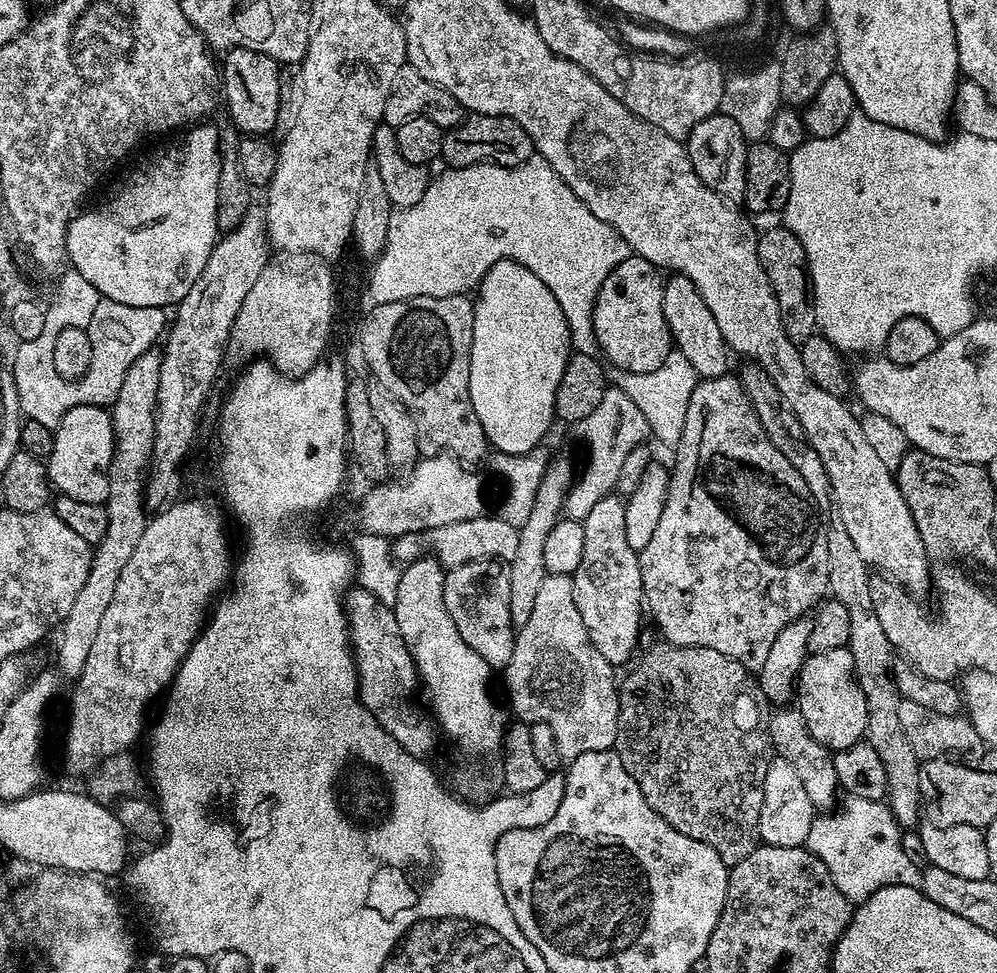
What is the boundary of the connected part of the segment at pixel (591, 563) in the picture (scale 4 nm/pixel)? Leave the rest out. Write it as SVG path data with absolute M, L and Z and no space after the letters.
M616 494L604 496L602 502L597 502L594 510L586 514L586 518L582 521L584 526L582 562L578 562L578 570L571 575L574 602L578 606L578 614L582 614L582 622L586 622L586 634L590 634L594 650L598 650L598 654L602 654L602 658L606 658L606 662L613 666L624 663L627 665L633 659L632 651L635 650L636 639L640 636L640 611L643 613L646 608L640 558L630 546L630 542L626 542L625 501L621 497L619 500L618 496Z

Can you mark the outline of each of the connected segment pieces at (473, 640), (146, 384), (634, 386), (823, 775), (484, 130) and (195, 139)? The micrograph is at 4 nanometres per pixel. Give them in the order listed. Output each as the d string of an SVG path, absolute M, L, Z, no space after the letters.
M475 560L474 562L466 562L457 568L449 568L444 574L444 601L446 602L446 610L450 614L450 618L454 618L454 626L458 628L458 634L462 636L466 642L466 646L470 646L476 652L479 659L488 663L489 669L502 670L510 662L510 654L514 650L514 642L516 641L517 629L512 627L512 615L510 614L510 574L508 573L507 563L499 560Z
M149 350L142 353L125 374L115 403L110 408L114 447L106 477L106 538L102 538L102 542L95 545L90 574L82 590L78 590L78 598L74 598L74 606L70 606L70 614L62 621L59 629L60 649L56 652L56 664L64 676L79 677L84 669L90 646L94 646L94 634L98 634L98 626L102 626L102 614L106 614L106 606L110 606L110 598L114 596L114 586L118 586L118 578L126 562L130 562L130 554L134 554L138 538L142 538L144 533L144 471L149 471L155 446L160 363L159 351Z
M672 350L669 351L666 362L653 372L626 372L619 373L618 387L621 388L642 410L648 420L648 431L651 439L657 440L662 447L668 450L675 449L682 438L682 426L686 426L686 406L690 406L690 394L694 394L698 377L694 366L686 362L686 354Z
M784 706L772 717L766 720L766 735L771 748L777 757L790 766L794 766L794 771L798 773L798 778L802 778L802 787L806 790L806 795L810 797L813 809L817 813L827 814L837 807L836 792L840 788L838 778L834 774L833 753L825 744L819 744L810 734L806 722L802 718L799 707Z
M465 115L459 124L447 129L444 133L440 160L449 168L465 168L475 164L497 164L503 168L517 168L525 164L534 155L532 140L514 122L505 116Z
M200 122L195 126L189 127L183 133L185 136L181 144L172 144L165 152L154 153L141 168L136 168L129 174L128 181L109 200L102 201L97 208L85 207L83 210L77 211L69 219L66 238L64 239L67 263L78 274L82 274L82 278L86 278L91 282L98 289L101 297L112 299L114 302L125 303L127 306L167 309L169 307L168 304L176 306L180 303L183 296L190 290L191 284L202 274L203 267L206 266L207 259L210 258L211 250L218 239L216 207L218 206L218 178L220 177L220 161L222 159L221 129L218 130L214 125L208 123Z

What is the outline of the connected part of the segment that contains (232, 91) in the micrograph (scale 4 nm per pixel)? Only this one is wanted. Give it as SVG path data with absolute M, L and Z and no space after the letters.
M234 48L225 56L228 57L224 60L224 104L232 119L231 127L248 138L267 137L273 131L275 119L278 118L281 65L258 50Z

